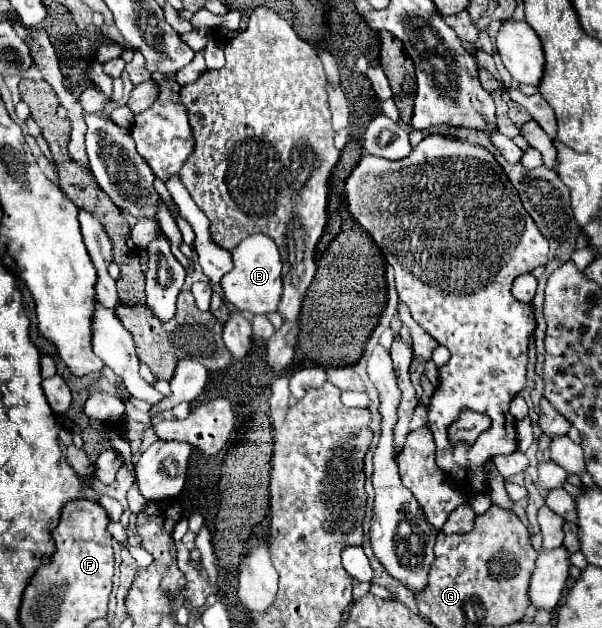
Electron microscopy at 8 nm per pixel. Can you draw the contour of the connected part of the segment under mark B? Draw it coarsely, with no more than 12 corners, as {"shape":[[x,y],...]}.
{"shape":[[249,235],[221,279],[237,311],[273,313],[281,257],[267,235]]}

